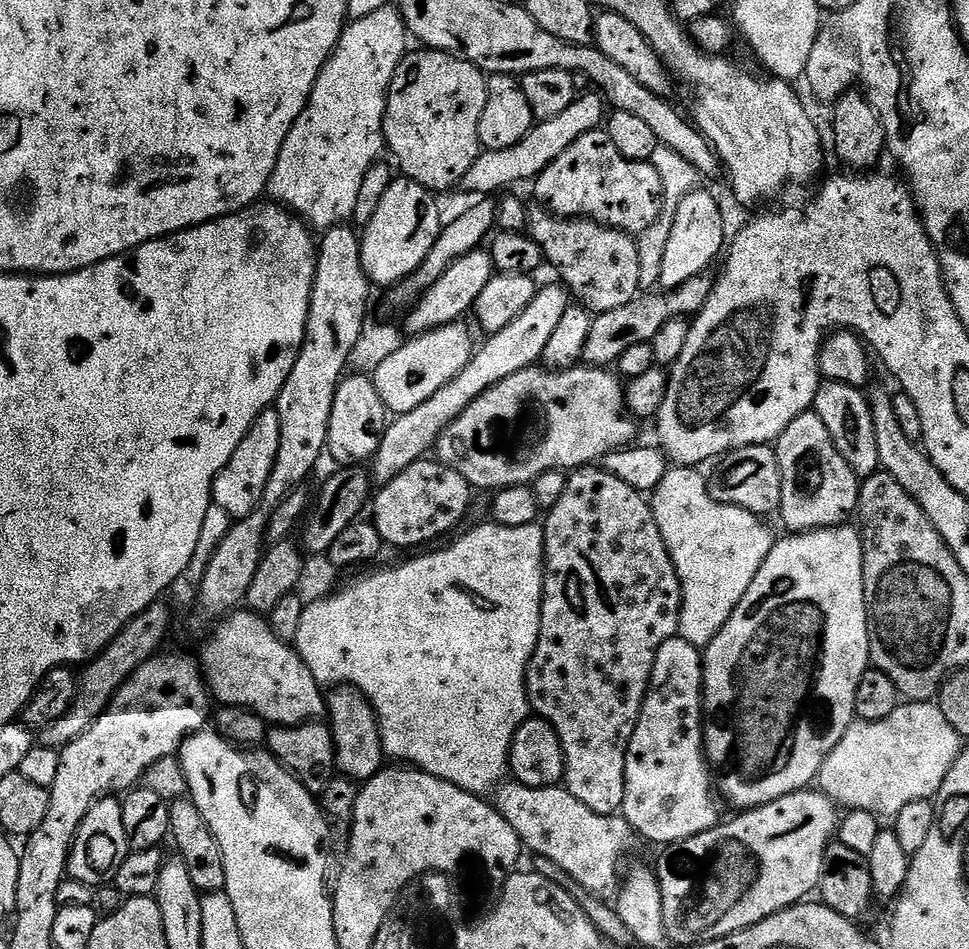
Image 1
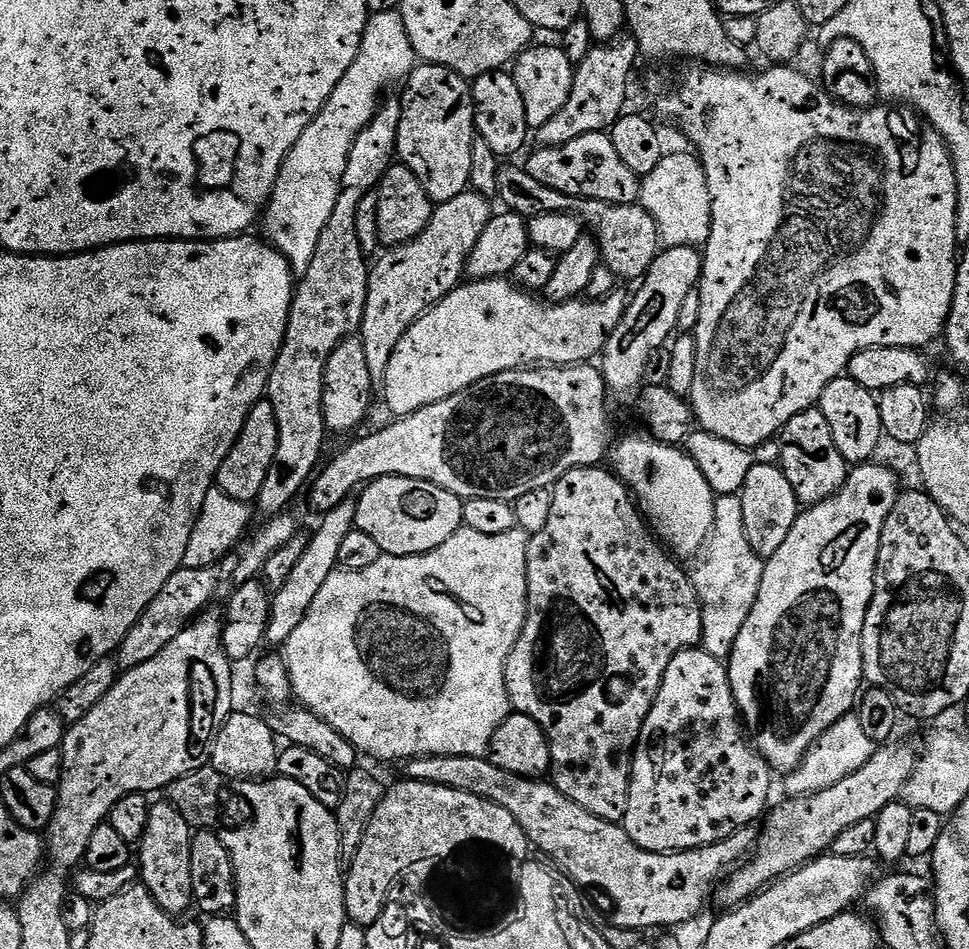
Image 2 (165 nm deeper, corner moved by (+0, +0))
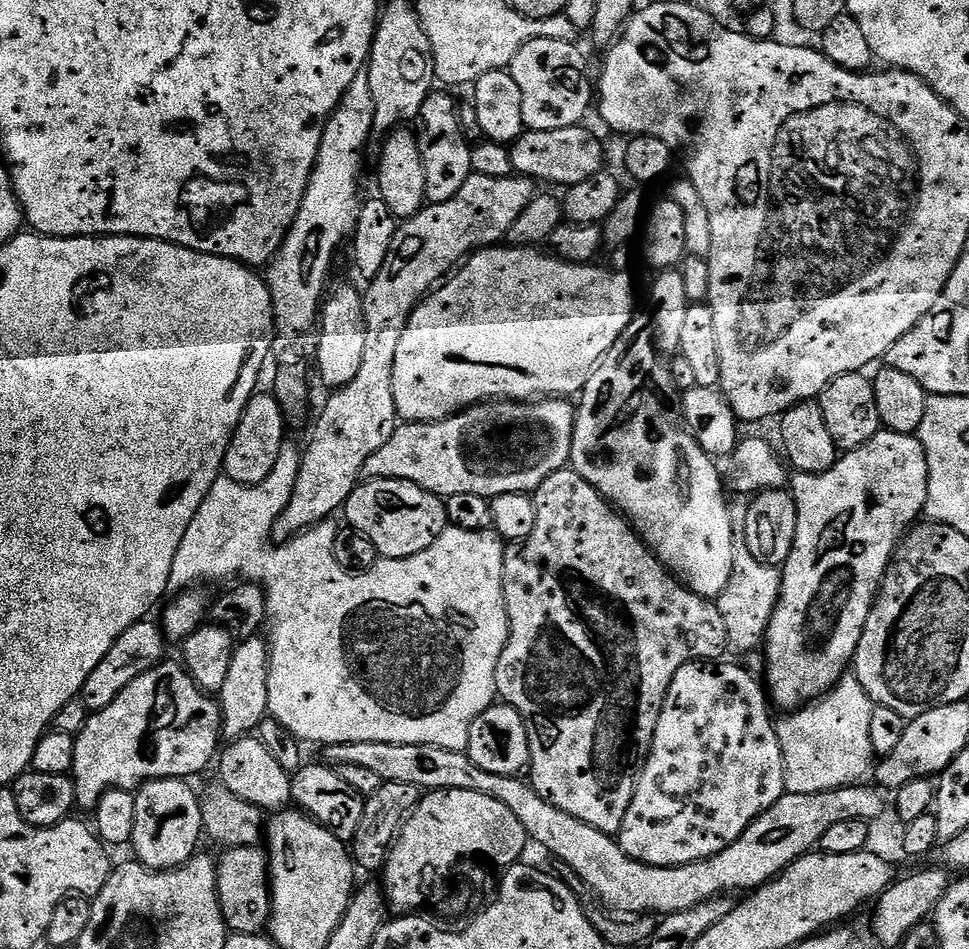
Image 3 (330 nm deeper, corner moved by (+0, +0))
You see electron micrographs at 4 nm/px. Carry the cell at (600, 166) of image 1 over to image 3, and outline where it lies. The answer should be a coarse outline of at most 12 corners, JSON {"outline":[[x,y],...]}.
{"outline":[[587,127],[525,130],[513,173],[571,186],[605,167]]}

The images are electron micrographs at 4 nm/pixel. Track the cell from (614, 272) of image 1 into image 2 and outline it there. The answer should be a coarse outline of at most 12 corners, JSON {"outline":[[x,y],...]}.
{"outline":[[501,167],[499,203],[525,218],[571,212],[621,281],[643,281],[662,251],[642,204],[567,196]]}

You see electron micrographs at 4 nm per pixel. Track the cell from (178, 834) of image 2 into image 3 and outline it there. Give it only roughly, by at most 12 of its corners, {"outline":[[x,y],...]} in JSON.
{"outline":[[187,779],[136,792],[130,848],[147,868],[197,855],[201,797]]}

